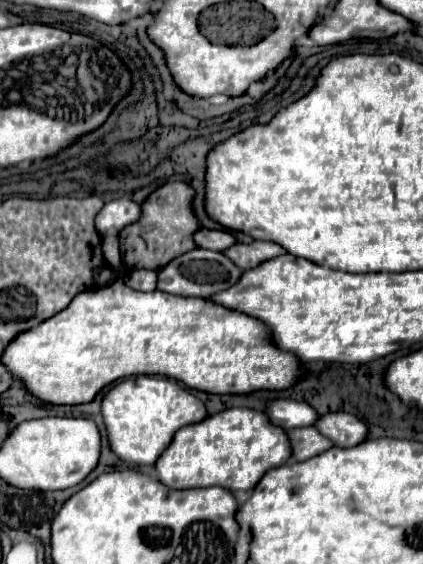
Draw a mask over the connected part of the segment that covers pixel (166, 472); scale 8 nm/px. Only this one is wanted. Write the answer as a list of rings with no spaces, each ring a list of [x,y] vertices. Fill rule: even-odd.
[[[234,407],[178,429],[156,459],[154,469],[158,481],[170,489],[218,485],[228,491],[250,491],[268,469],[284,465],[288,457],[290,447],[284,429],[270,425],[262,411]]]

